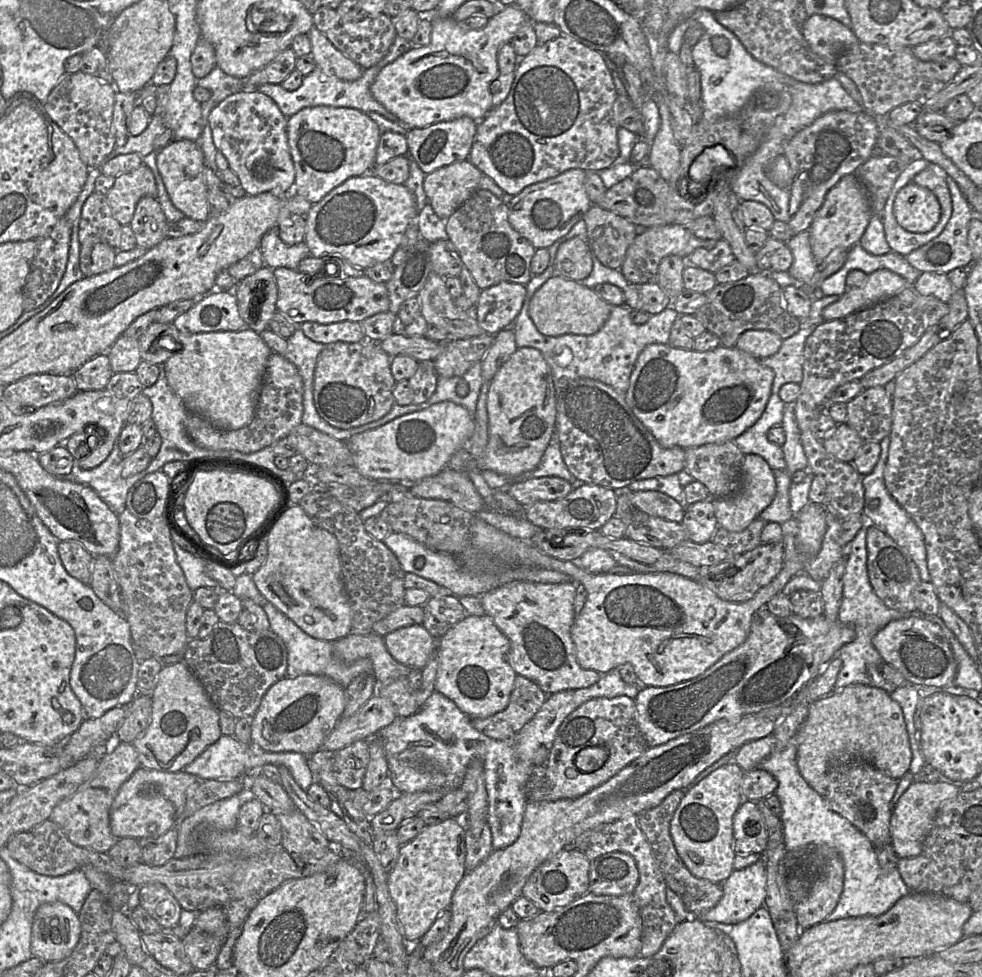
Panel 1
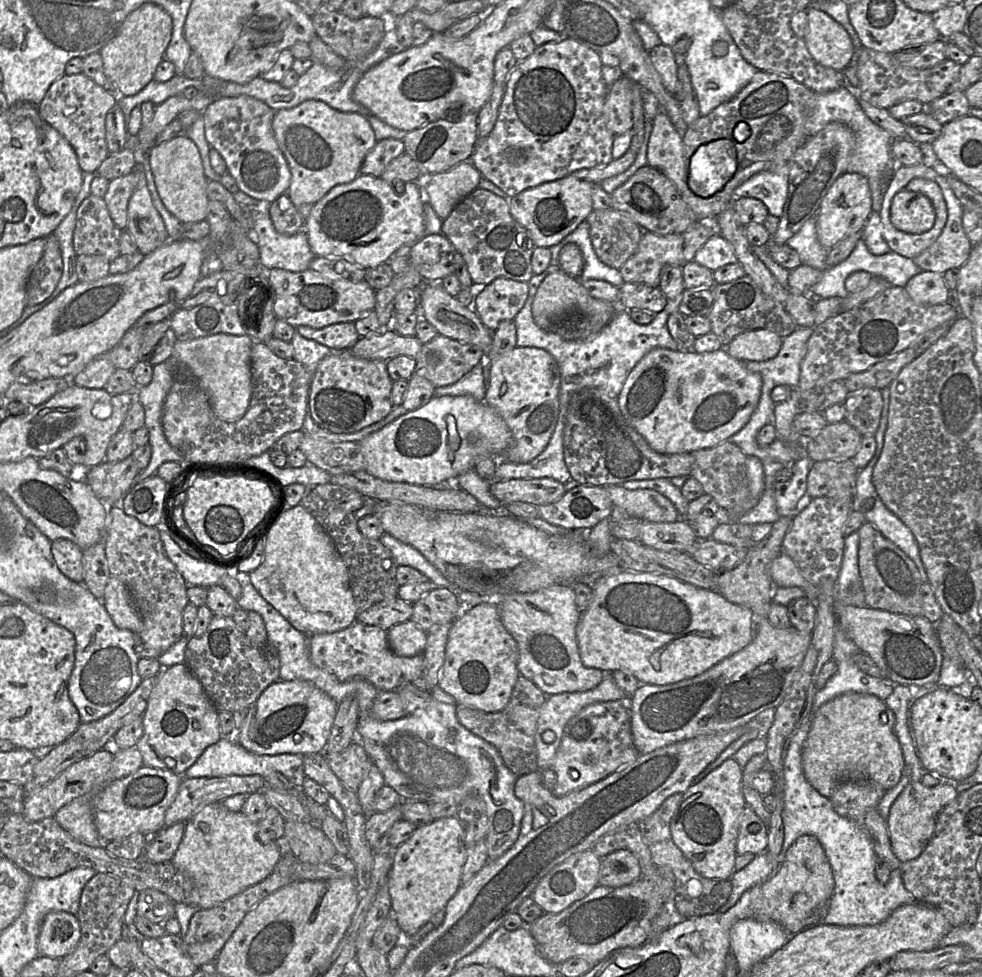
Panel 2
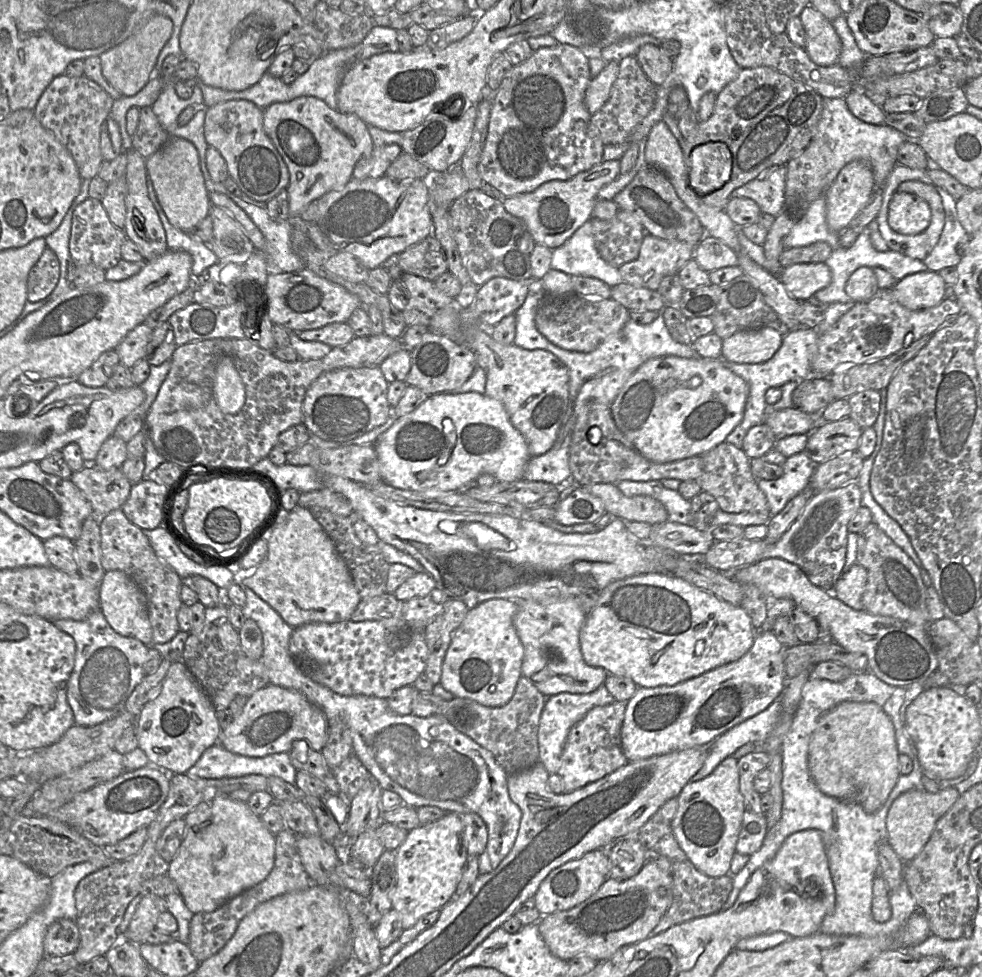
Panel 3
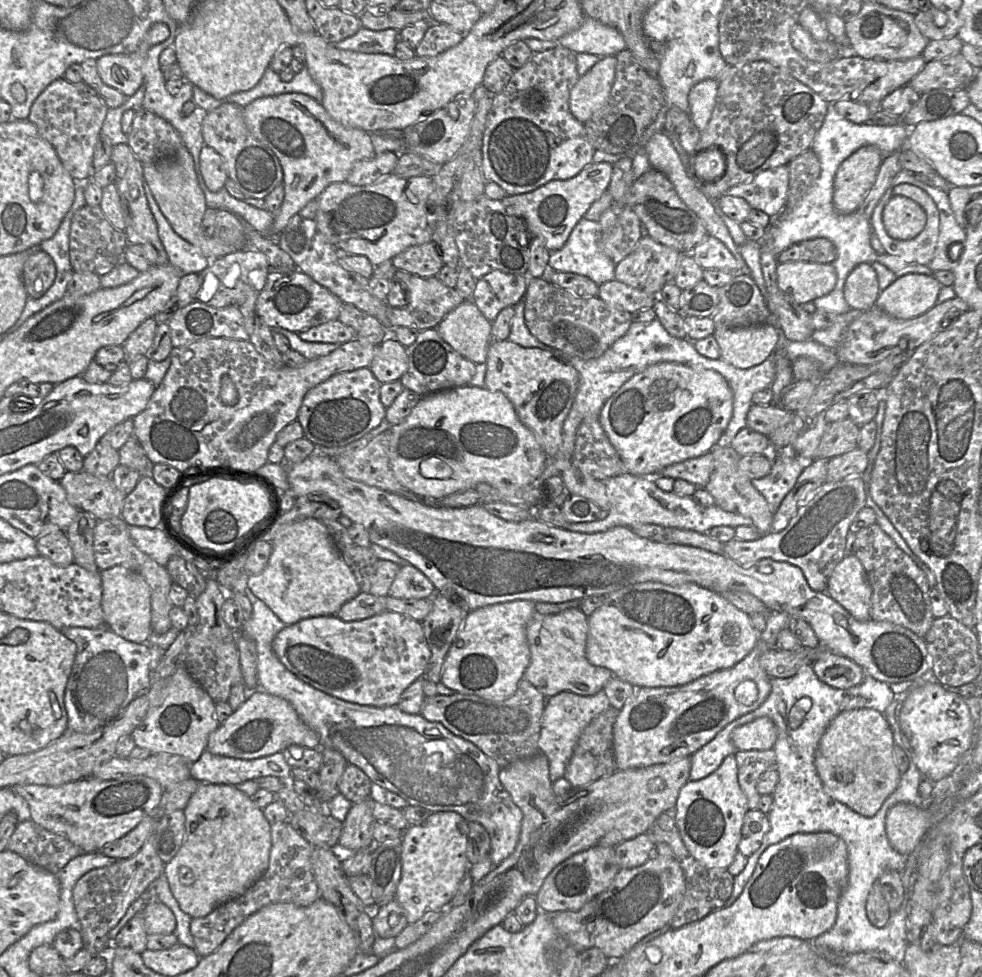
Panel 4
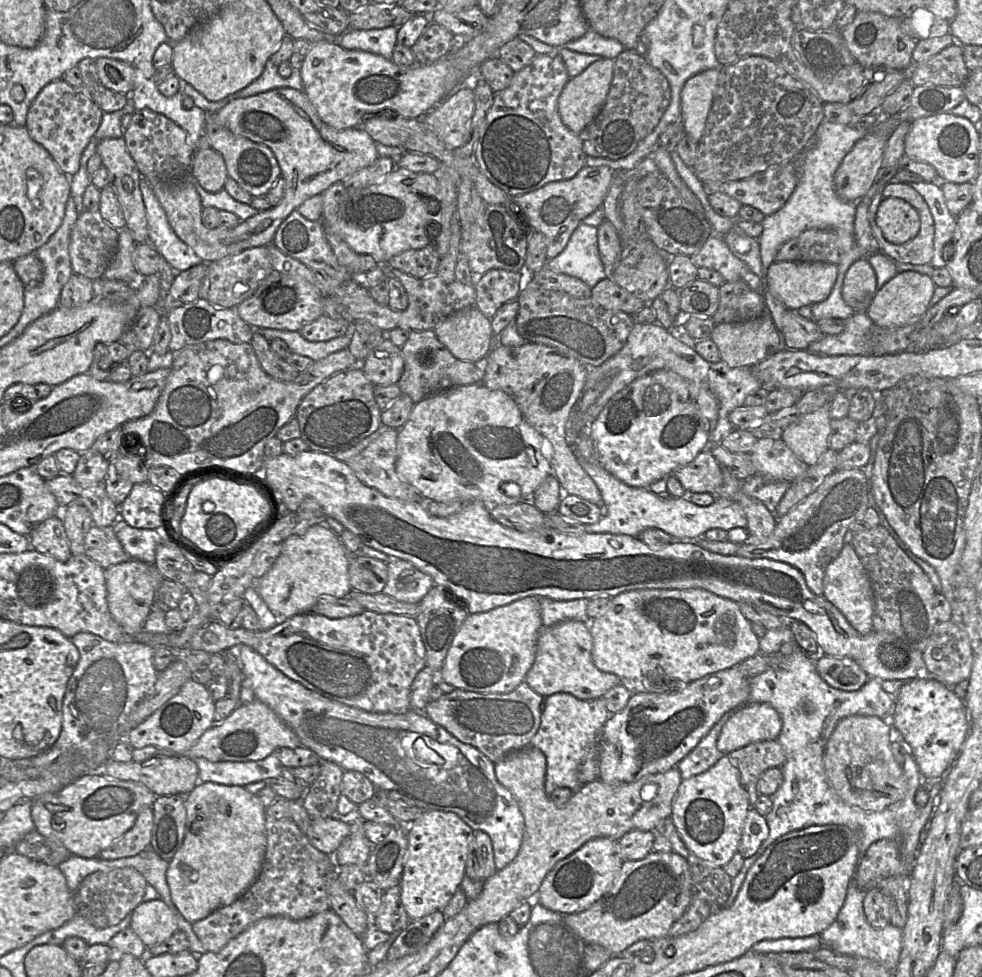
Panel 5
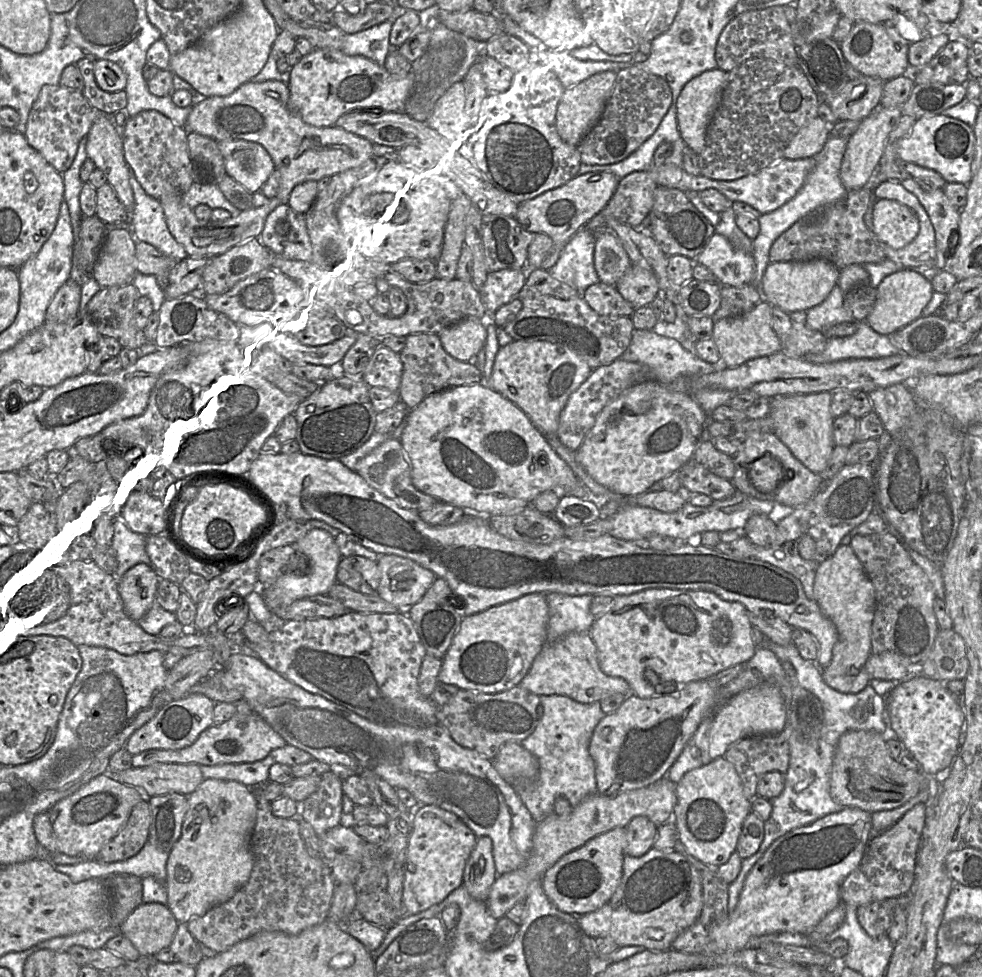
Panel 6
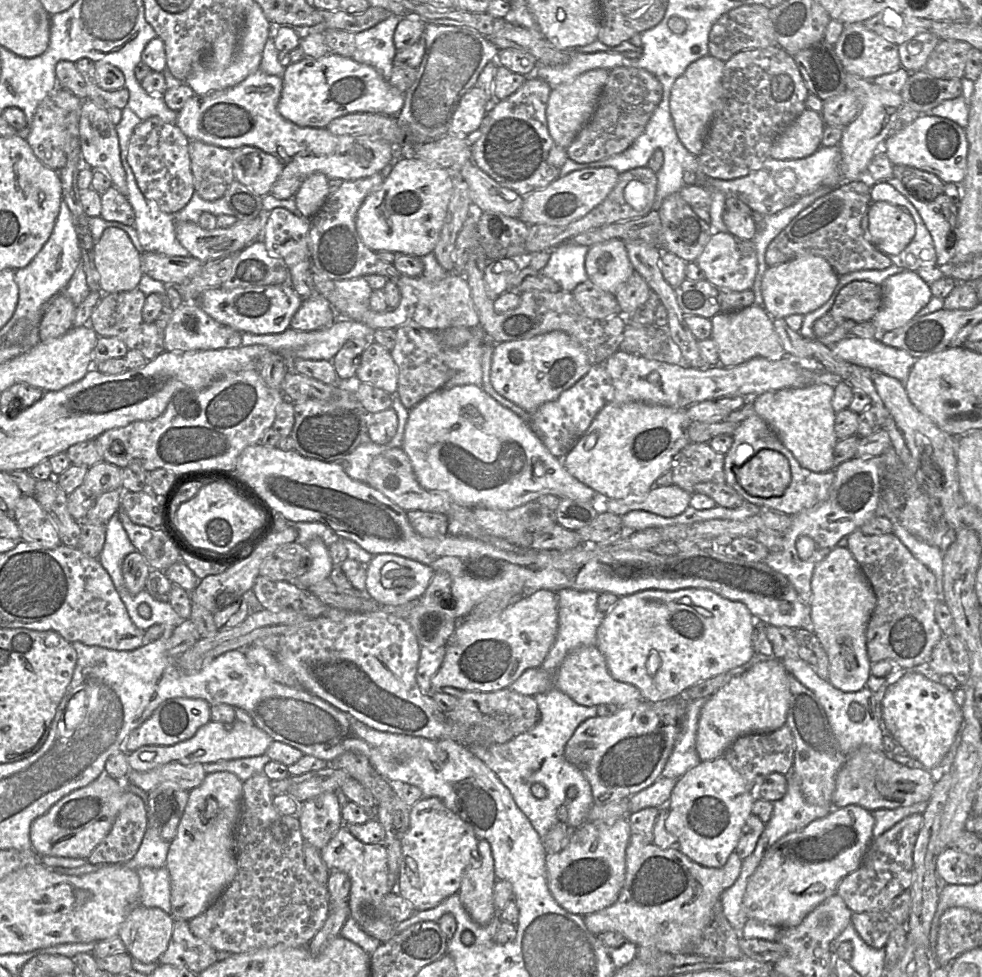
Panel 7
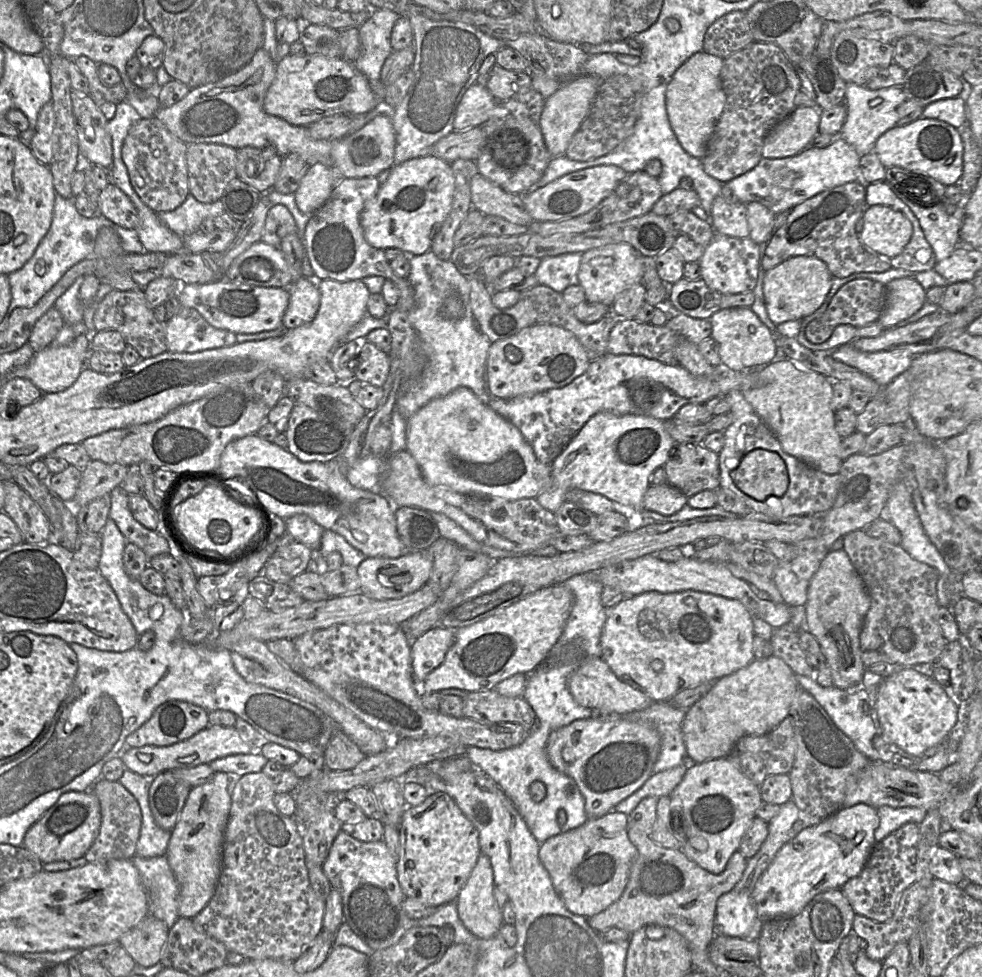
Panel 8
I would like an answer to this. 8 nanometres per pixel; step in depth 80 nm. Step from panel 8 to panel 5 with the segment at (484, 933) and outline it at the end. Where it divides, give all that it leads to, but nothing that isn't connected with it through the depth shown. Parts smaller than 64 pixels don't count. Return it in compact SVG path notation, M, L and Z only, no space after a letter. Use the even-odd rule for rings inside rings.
M474 831L466 860L465 876L472 880L485 881L496 871L491 838L483 831Z

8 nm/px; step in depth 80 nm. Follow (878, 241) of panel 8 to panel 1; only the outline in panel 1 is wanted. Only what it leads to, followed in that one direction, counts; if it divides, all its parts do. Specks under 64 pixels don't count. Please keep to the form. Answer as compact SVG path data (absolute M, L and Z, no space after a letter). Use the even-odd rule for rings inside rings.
M910 182L897 193L893 212L897 222L905 230L927 233L939 222L941 206L933 192Z

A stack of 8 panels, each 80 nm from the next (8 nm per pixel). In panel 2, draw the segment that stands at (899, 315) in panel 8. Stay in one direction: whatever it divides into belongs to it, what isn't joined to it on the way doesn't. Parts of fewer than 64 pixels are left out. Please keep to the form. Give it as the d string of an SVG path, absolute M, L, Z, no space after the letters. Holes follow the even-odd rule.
M924 271L913 276L904 289L918 304L938 305L948 302L949 288L943 275L933 271Z

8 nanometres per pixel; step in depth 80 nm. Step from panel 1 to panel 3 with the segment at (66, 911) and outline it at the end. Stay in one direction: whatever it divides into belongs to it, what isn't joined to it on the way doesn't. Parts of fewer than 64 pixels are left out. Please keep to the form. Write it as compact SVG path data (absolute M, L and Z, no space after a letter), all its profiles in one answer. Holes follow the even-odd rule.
M58 919L48 928L44 939L46 956L64 956L73 954L80 943L80 933L76 922Z

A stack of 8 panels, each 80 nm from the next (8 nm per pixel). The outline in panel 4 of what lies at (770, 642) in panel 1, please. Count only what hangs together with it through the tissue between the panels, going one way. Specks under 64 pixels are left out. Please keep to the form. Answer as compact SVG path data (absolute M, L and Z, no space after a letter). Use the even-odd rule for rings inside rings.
M759 639L752 651L729 669L712 672L682 686L636 689L633 697L619 711L613 727L617 770L646 768L691 757L728 724L759 708L771 692L771 677L759 664L760 657L769 649Z

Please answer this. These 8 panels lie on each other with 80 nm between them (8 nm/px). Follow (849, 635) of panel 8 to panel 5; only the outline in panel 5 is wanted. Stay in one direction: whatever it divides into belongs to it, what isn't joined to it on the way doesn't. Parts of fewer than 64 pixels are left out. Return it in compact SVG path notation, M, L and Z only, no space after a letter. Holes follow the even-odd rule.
M844 544L840 554L825 570L823 597L833 604L861 635L873 630L874 596L872 584L852 544ZM822 655L815 660L816 671L830 687L852 692L863 687L870 677L851 658Z

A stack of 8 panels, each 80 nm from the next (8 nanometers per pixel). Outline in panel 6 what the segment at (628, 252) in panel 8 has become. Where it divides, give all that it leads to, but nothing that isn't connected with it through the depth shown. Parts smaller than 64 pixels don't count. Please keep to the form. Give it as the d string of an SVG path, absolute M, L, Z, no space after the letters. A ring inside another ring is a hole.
M609 230L597 232L594 248L594 266L599 281L616 285L632 265L618 238Z

